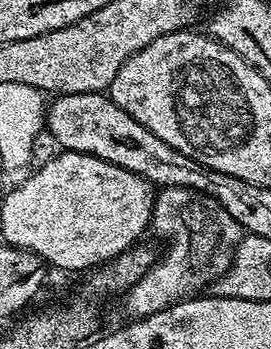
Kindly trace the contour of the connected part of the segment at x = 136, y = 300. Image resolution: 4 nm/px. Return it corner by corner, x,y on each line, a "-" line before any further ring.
167,186
157,191
154,199
154,216
152,230
166,241
166,251
161,251
160,257
155,261
154,267
144,275
132,289
124,295
126,310
131,319
147,318
156,312
175,306
203,293
206,285
217,283
218,279
226,275
226,270
234,259
234,250
244,237
240,223
232,218
226,209
209,194
201,194
195,190
180,186

